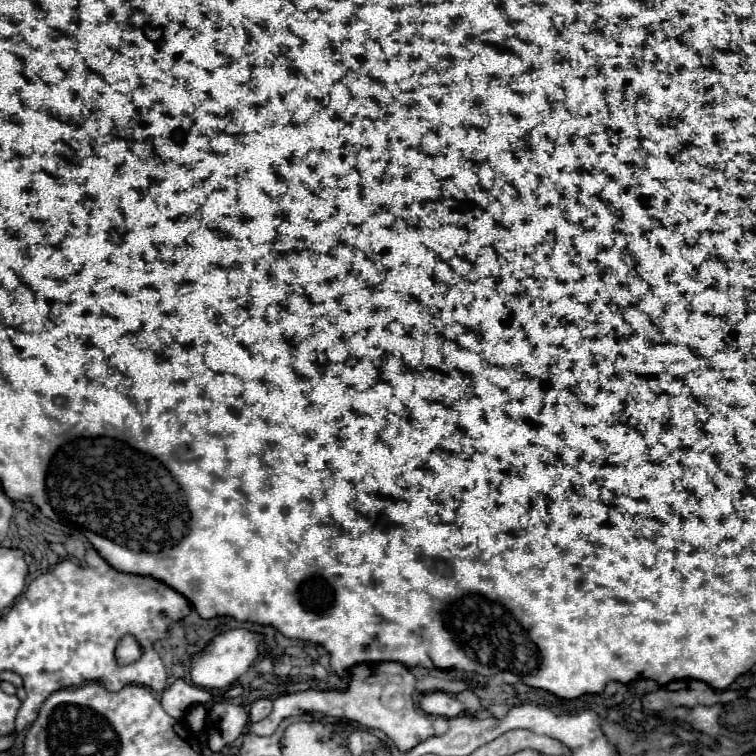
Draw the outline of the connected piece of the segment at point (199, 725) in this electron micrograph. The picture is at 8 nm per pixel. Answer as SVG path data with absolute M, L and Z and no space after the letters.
M195 705L193 709L189 709L189 713L185 715L185 721L189 723L193 733L199 733L205 727L205 717L207 717L207 709L203 705Z

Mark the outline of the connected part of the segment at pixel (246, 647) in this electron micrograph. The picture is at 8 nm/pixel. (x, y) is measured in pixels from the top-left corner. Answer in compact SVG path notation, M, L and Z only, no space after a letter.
M231 629L231 631L217 635L203 653L193 657L193 665L191 665L193 683L199 685L199 687L205 687L205 689L227 689L257 659L259 639L261 639L261 635L255 635L247 629Z

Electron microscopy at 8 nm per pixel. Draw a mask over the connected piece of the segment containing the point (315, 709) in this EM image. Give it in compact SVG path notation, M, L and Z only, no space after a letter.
M361 663L351 667L349 671L355 671L349 679L347 689L343 691L321 691L321 689L305 689L289 695L281 695L273 701L273 711L259 723L251 723L249 731L255 735L273 735L273 731L279 727L279 723L287 717L301 715L301 713L323 713L329 717L349 719L355 723L361 723L367 729L379 729L383 731L401 753L411 751L421 741L435 735L433 725L429 721L429 715L415 709L413 703L413 689L415 689L415 677L407 667L401 663Z

